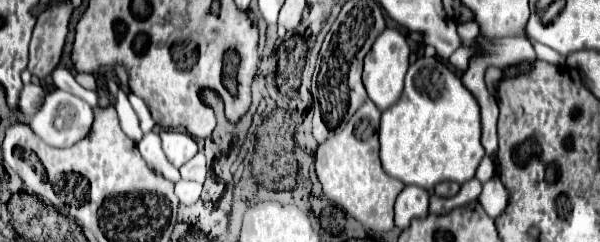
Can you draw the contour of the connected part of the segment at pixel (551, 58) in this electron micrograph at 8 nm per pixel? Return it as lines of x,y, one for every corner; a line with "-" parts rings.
529,39
529,41
536,51
538,60
546,61
557,66
563,66
565,64
565,58
563,58
563,56
558,54
556,51
552,50
549,47
539,47
538,43
534,42
531,39

